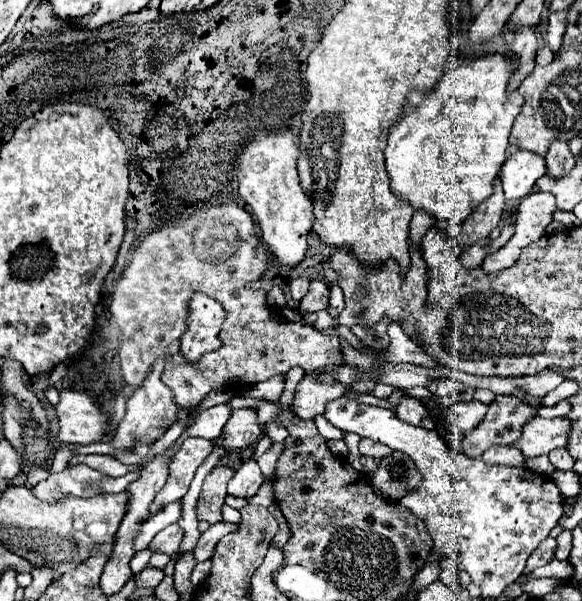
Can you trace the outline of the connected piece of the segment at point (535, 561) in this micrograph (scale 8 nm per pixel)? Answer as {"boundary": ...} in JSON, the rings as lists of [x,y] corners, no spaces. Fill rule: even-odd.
{"boundary":[[[546,537],[538,547],[536,551],[528,557],[528,563],[526,563],[526,573],[532,573],[536,567],[542,567],[546,563],[550,563],[554,559],[554,549],[556,549],[556,539],[552,537]]]}

